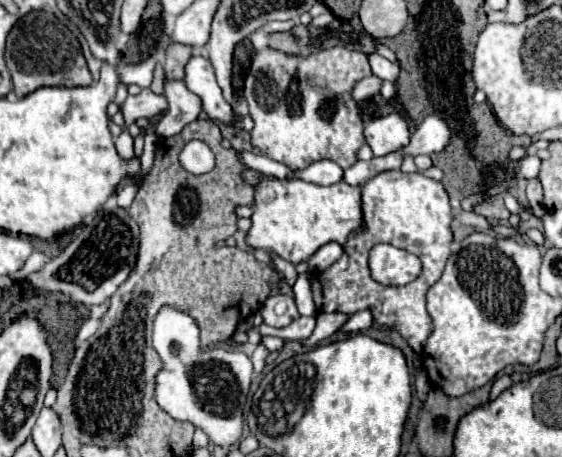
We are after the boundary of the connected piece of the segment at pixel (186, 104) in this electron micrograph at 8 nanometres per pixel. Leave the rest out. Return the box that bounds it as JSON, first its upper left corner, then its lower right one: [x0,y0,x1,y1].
[156,80,202,138]

